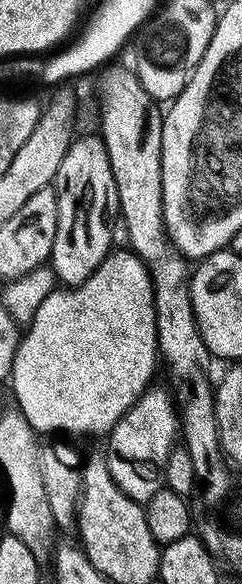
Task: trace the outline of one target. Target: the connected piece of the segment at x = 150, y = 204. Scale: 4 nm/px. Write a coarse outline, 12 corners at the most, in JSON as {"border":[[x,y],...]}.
{"border":[[134,68],[100,72],[99,131],[157,335],[191,337],[191,267],[164,227],[163,111]]}

